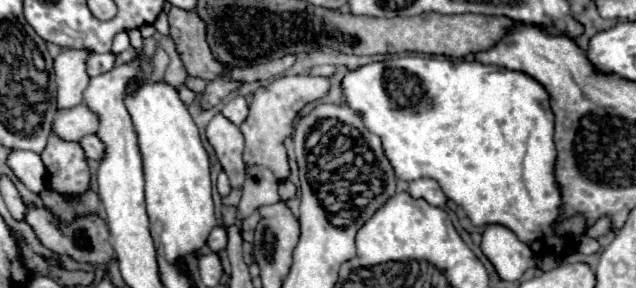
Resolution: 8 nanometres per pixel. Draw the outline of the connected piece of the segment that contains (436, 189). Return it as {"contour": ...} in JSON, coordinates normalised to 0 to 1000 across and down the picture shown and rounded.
{"contour":[[[657,618],[645,632],[645,660],[642,660],[651,688],[667,688],[673,708],[679,715],[698,715],[701,708],[701,674],[695,667],[692,639],[679,618]]]}

